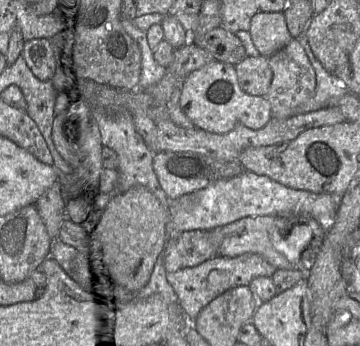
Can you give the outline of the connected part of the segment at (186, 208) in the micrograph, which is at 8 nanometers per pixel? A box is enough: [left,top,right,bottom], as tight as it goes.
[168,171,342,237]

